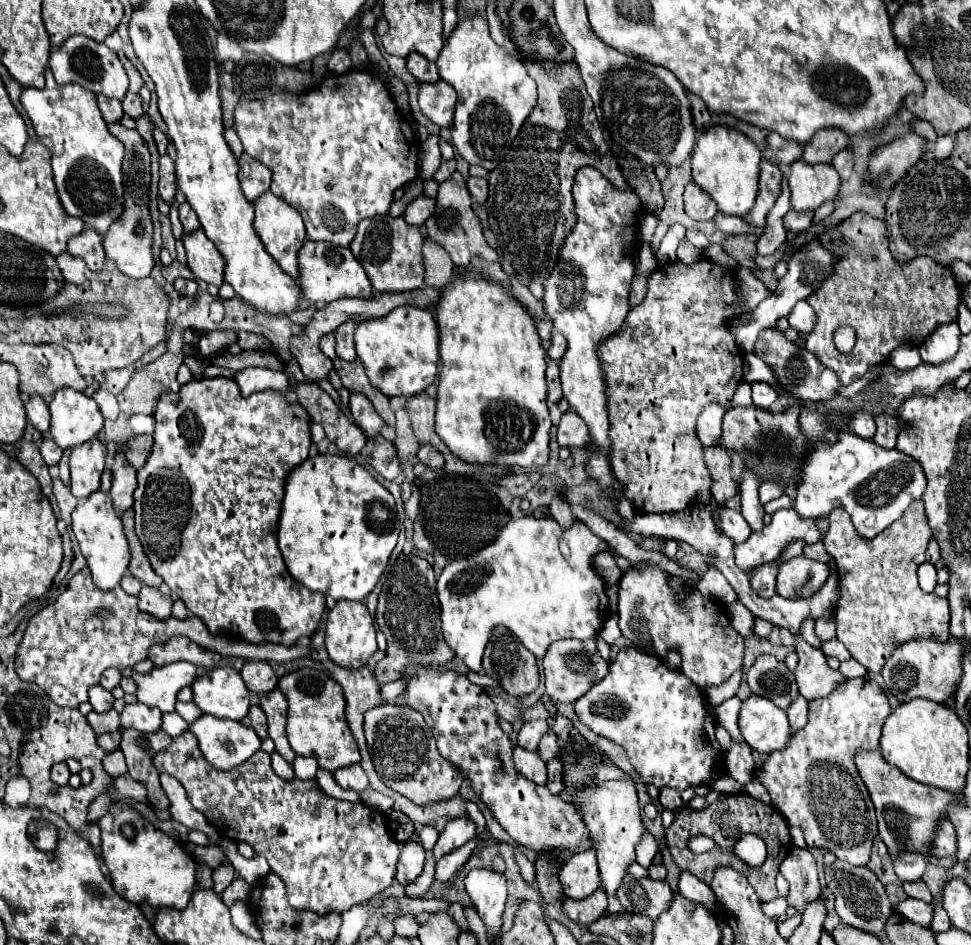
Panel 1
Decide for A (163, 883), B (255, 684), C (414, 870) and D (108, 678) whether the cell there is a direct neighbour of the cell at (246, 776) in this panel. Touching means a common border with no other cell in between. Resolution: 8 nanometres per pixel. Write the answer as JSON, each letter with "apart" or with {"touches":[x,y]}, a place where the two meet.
{"A":"apart","B":"apart","C":{"touches":[397,860]},"D":"apart"}

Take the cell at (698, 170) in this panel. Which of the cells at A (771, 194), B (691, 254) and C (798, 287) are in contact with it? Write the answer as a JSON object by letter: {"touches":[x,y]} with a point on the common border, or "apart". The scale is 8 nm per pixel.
{"A":{"touches":[758,187]},"B":"apart","C":"apart"}

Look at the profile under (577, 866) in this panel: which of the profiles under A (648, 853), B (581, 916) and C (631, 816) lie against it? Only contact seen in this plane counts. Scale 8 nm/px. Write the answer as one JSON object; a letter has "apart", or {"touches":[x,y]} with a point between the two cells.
{"A":"apart","B":{"touches":[584,897]},"C":{"touches":[597,865]}}

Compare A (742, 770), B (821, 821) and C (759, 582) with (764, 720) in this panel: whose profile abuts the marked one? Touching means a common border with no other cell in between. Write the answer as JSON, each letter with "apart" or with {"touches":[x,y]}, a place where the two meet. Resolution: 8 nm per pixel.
{"A":{"touches":[748,745]},"B":{"touches":[784,747]},"C":"apart"}

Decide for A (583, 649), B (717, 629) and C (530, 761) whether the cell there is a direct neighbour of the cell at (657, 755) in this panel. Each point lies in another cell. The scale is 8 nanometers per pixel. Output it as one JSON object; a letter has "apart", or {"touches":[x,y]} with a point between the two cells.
{"A":{"touches":[586,691]},"B":{"touches":[692,682]},"C":"apart"}

